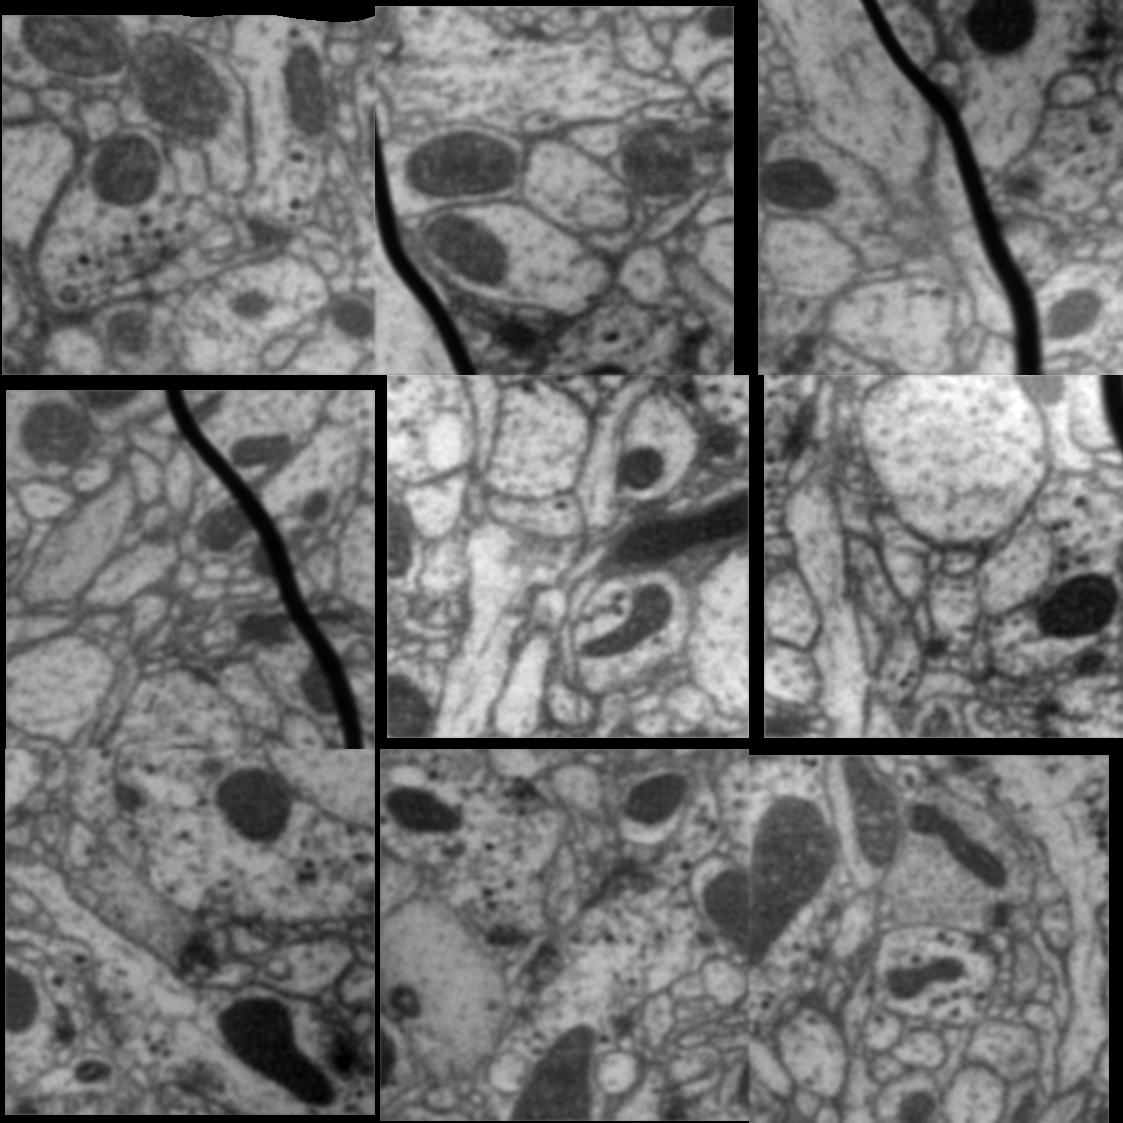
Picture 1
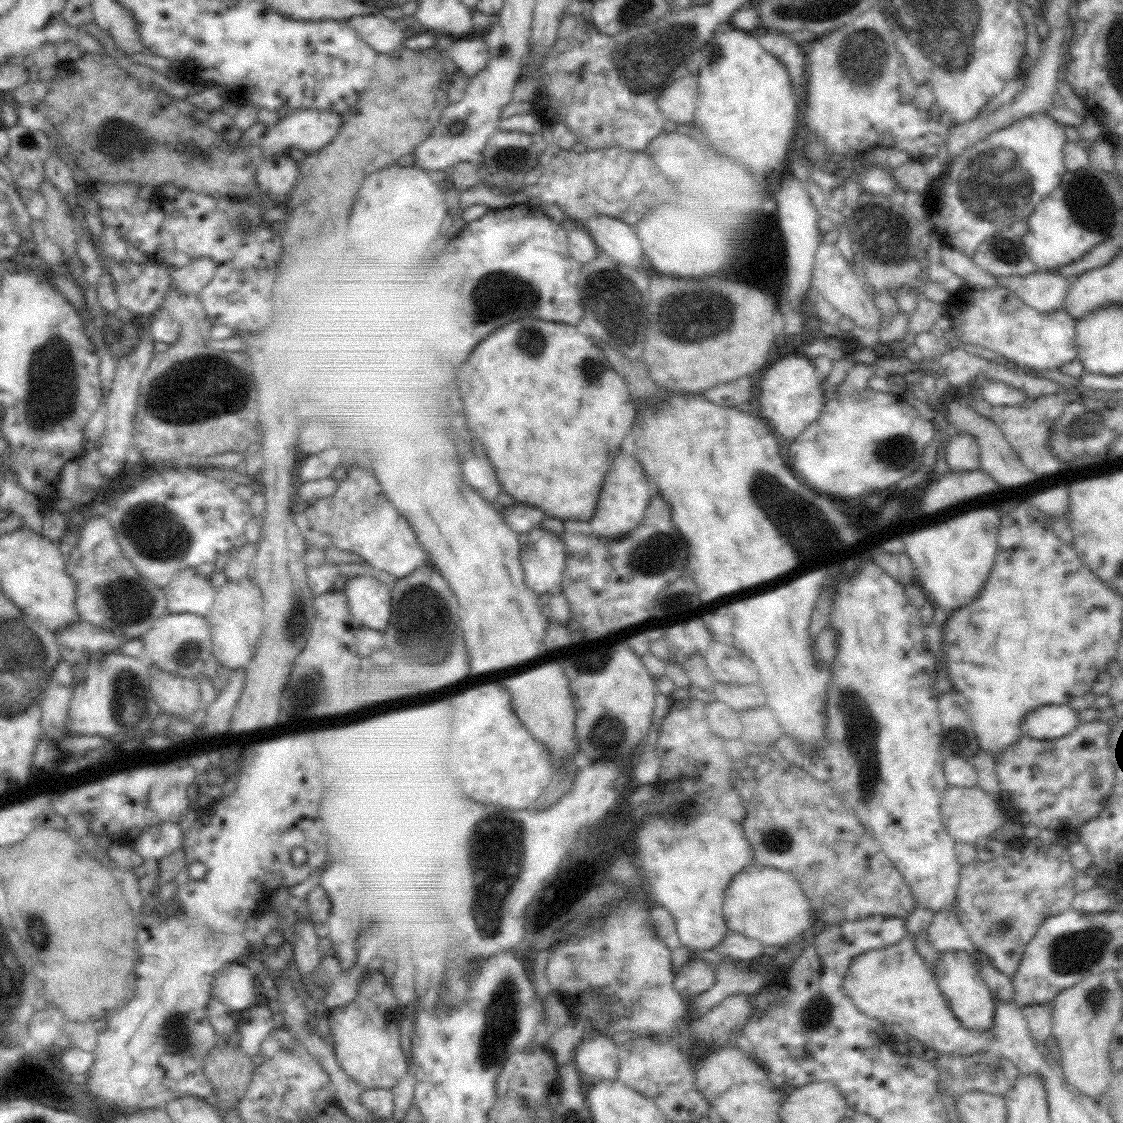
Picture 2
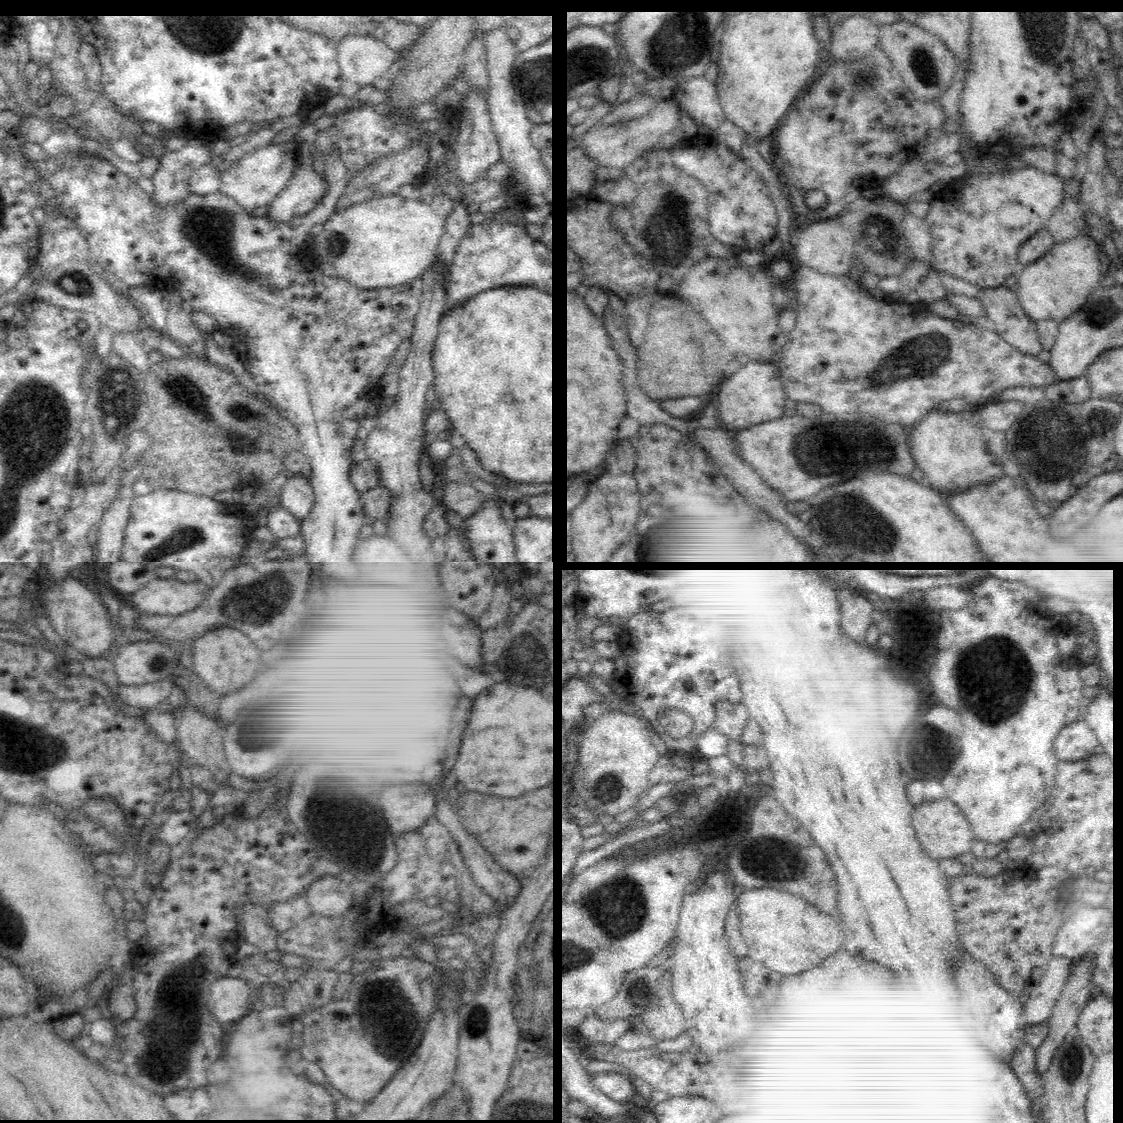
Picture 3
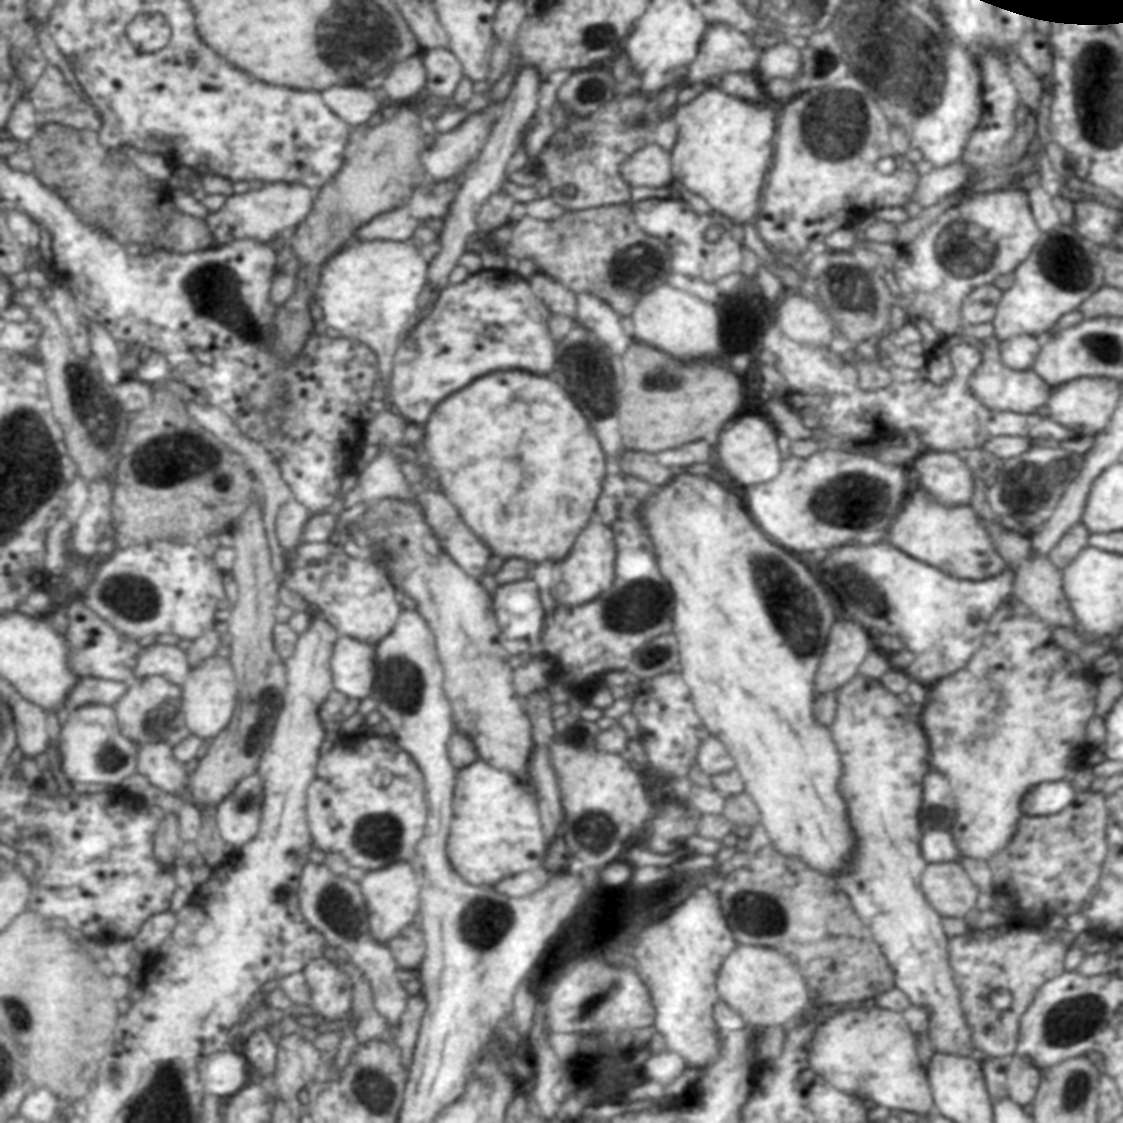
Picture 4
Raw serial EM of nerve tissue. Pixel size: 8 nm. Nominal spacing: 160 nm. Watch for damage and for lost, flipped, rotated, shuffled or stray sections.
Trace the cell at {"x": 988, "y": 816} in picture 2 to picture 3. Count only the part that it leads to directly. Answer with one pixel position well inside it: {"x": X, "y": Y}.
{"x": 943, "y": 831}

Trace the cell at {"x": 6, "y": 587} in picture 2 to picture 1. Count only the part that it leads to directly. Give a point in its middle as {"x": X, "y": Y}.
{"x": 811, "y": 1046}

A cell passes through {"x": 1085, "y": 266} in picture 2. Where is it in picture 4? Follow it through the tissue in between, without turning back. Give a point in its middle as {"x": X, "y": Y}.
{"x": 1109, "y": 302}

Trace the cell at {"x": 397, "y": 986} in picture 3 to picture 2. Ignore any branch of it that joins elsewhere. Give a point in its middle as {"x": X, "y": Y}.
{"x": 365, "y": 1035}

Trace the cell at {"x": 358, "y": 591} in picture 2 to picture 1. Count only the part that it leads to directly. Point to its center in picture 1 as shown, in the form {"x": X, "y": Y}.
{"x": 785, "y": 673}

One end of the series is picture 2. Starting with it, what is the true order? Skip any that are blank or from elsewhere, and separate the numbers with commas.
2, 4, 1, 3

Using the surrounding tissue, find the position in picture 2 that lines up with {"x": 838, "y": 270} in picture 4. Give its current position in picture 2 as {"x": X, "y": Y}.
{"x": 864, "y": 212}

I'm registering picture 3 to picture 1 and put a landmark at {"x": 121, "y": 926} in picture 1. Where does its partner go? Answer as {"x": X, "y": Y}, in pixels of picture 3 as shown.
{"x": 81, "y": 132}

